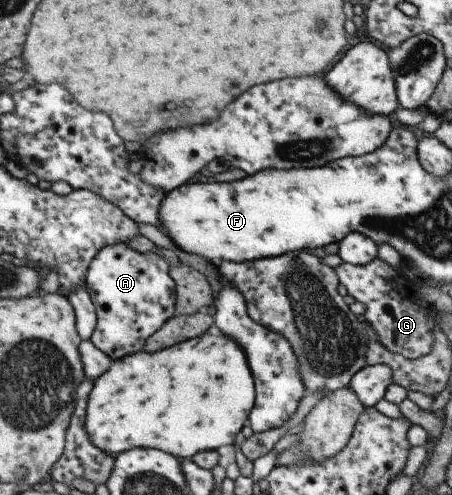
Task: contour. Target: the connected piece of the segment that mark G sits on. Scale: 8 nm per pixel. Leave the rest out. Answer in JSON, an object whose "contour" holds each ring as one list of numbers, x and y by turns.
{"contour":[[376,258,363,266,342,262,334,271,338,283,347,290,347,294,365,306,364,323,374,330,375,339,387,351,414,360,431,349,434,340,434,310,411,287,410,281,399,271,399,267,389,267]]}

